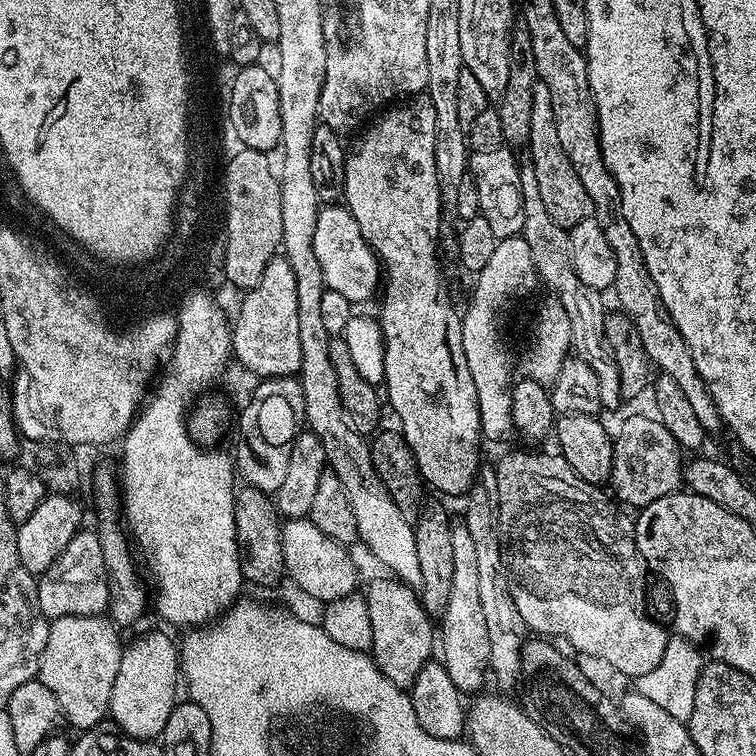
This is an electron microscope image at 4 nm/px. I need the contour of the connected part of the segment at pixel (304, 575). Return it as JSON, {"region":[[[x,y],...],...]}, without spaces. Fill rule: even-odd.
{"region":[[[310,518],[302,520],[285,519],[282,524],[282,554],[287,579],[304,588],[308,596],[319,602],[338,600],[353,595],[356,588],[356,564],[347,547],[334,538],[326,538]]]}

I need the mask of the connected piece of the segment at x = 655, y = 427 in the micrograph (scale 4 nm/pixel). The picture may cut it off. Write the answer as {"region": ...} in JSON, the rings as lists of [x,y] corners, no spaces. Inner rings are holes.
{"region":[[[628,416],[624,420],[624,432],[616,432],[614,436],[614,447],[612,449],[612,475],[610,477],[610,488],[614,493],[615,499],[625,505],[633,504],[636,510],[644,508],[650,502],[662,498],[671,492],[681,491],[684,479],[684,469],[682,467],[682,449],[676,440],[666,430],[666,426],[660,423],[659,419],[648,416]]]}

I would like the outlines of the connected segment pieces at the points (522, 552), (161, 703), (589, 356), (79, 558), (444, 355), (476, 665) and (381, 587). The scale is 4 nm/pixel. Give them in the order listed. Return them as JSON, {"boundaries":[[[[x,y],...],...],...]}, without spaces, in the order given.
{"boundaries":[[[[512,452],[504,456],[494,464],[496,477],[498,478],[498,506],[500,507],[500,543],[506,557],[506,575],[508,578],[508,593],[514,598],[514,606],[518,606],[518,614],[522,614],[522,620],[533,633],[544,638],[557,638],[561,636],[570,647],[573,653],[581,652],[584,656],[593,656],[604,664],[609,664],[616,672],[624,676],[637,678],[649,674],[662,661],[666,651],[669,630],[660,624],[655,624],[650,617],[644,613],[644,572],[646,565],[640,556],[636,545],[636,526],[633,517],[623,512],[623,507],[617,506],[610,499],[609,493],[603,487],[586,482],[566,462],[566,458],[559,454],[547,456],[540,452],[535,456],[532,452]]],[[[144,632],[131,645],[125,647],[122,662],[118,666],[118,678],[114,678],[114,690],[110,694],[110,720],[127,736],[139,740],[155,741],[163,737],[166,718],[178,703],[176,683],[182,680],[180,653],[177,641],[164,632]]],[[[538,178],[532,180],[532,196],[528,200],[522,198],[524,207],[523,237],[526,246],[530,246],[530,258],[534,258],[534,267],[539,283],[549,284],[552,287],[551,295],[562,305],[570,322],[570,338],[575,355],[586,361],[598,376],[598,387],[602,393],[604,408],[616,408],[622,404],[620,383],[618,382],[618,366],[616,359],[612,357],[609,341],[604,340],[606,329],[604,326],[604,300],[601,289],[586,286],[582,278],[574,270],[574,262],[570,254],[569,229],[558,226],[554,218],[550,218],[546,206],[542,203],[542,194],[538,190]]],[[[81,530],[74,538],[70,538],[70,546],[62,550],[60,557],[52,563],[45,572],[39,573],[38,606],[42,606],[44,615],[49,621],[57,620],[63,616],[102,616],[107,613],[110,599],[110,581],[106,570],[106,558],[102,558],[102,542],[95,531]]],[[[426,98],[413,99],[411,104],[412,106],[400,104],[387,109],[376,124],[369,123],[359,133],[361,136],[350,144],[344,157],[342,200],[350,214],[354,214],[354,222],[358,222],[358,230],[362,230],[362,238],[366,238],[381,265],[386,266],[382,292],[388,297],[380,312],[378,311],[378,319],[380,329],[384,331],[382,388],[386,393],[387,403],[388,400],[392,403],[392,408],[400,419],[398,428],[414,454],[420,479],[429,489],[437,488],[438,491],[445,492],[440,493],[445,497],[463,497],[472,488],[482,467],[478,398],[474,390],[474,378],[470,378],[470,366],[466,366],[462,316],[459,311],[456,313],[452,309],[452,300],[444,289],[443,278],[440,277],[440,260],[436,257],[442,205],[438,170],[434,164],[434,108]]],[[[463,522],[452,525],[450,542],[454,545],[454,586],[450,586],[450,602],[446,602],[446,610],[438,620],[438,648],[444,651],[442,663],[446,674],[450,674],[454,686],[458,686],[461,694],[476,694],[481,691],[484,684],[484,675],[490,672],[490,634],[486,631],[486,621],[482,615],[482,602],[478,595],[478,565],[476,547],[470,539],[470,530],[466,530]]],[[[380,574],[377,580],[369,582],[366,599],[370,610],[372,659],[380,667],[382,674],[390,678],[390,682],[394,682],[394,686],[405,690],[411,689],[422,666],[433,659],[433,621],[424,613],[417,589],[411,588],[409,584],[404,584],[388,574]]]]}

